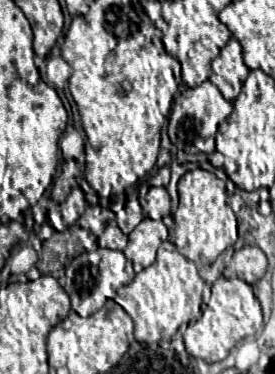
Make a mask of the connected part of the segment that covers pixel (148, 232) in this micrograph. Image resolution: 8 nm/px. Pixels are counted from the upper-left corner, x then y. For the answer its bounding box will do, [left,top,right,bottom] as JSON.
[123,218,168,272]

